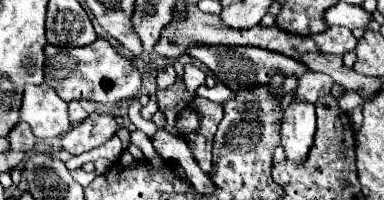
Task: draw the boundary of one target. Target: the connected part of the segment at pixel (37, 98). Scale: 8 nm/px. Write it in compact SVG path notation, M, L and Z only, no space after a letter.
M45 83L25 87L21 119L31 125L39 139L59 137L69 131L67 103Z

